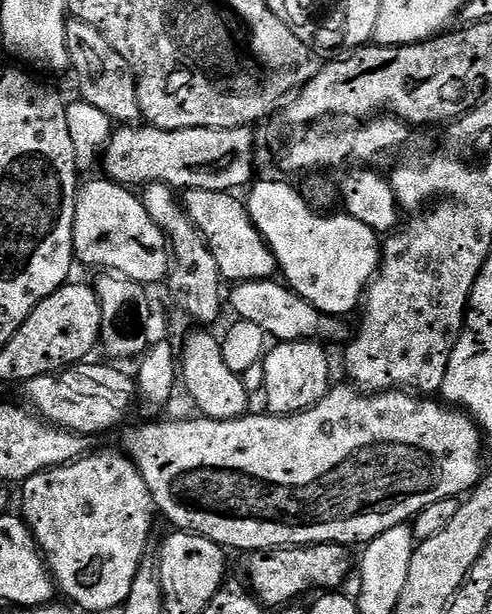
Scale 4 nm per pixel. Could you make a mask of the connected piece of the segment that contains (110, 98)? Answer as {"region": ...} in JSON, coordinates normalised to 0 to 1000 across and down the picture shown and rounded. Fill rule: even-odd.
{"region":[[[150,37],[138,47],[140,94],[144,117],[157,122],[157,143],[165,148],[163,161],[211,186],[246,205],[262,205],[289,194],[283,173],[283,153],[278,151],[278,124],[270,109],[242,88],[242,81],[224,78],[213,68],[211,59],[181,39]]]}

